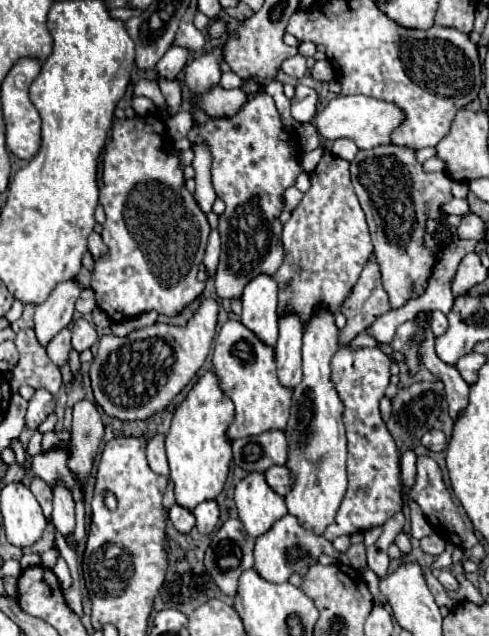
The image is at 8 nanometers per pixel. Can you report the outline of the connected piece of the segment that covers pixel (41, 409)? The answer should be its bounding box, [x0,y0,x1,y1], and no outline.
[27,388,55,428]

